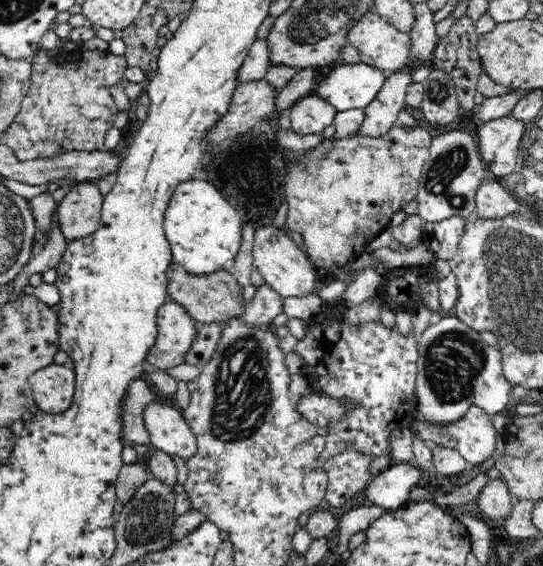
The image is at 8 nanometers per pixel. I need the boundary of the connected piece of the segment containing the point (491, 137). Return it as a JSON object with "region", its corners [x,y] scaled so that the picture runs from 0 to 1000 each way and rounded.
{"region":[[[936,203],[891,216],[880,230],[880,265],[906,316],[923,318],[948,297],[967,217]]]}

